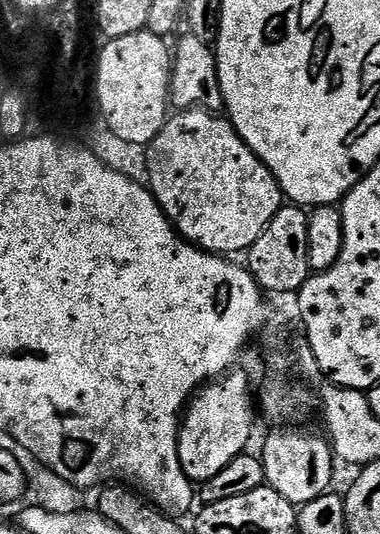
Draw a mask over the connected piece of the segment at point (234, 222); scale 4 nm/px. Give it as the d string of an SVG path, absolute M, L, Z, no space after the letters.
M204 108L177 110L166 118L165 127L147 147L145 162L149 165L147 185L165 211L178 234L187 242L222 256L244 255L263 236L267 224L281 211L283 195L275 176L251 152L248 144L235 132L228 117L218 116Z

